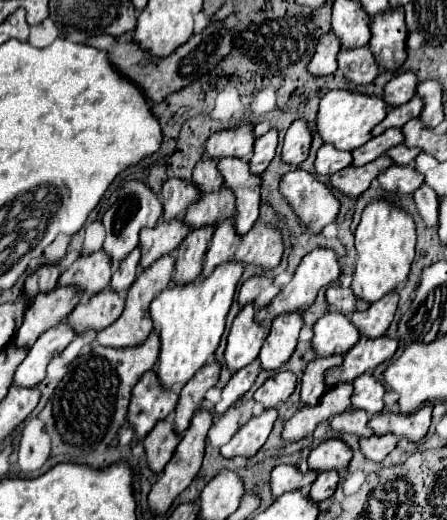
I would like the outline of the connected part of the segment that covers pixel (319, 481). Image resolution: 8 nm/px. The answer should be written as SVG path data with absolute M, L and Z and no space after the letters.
M331 471L319 473L317 479L315 479L315 483L311 485L309 499L315 501L315 503L319 503L319 501L323 501L323 499L329 499L329 497L333 495L337 483L339 483L339 475L337 475L337 473L331 473Z

